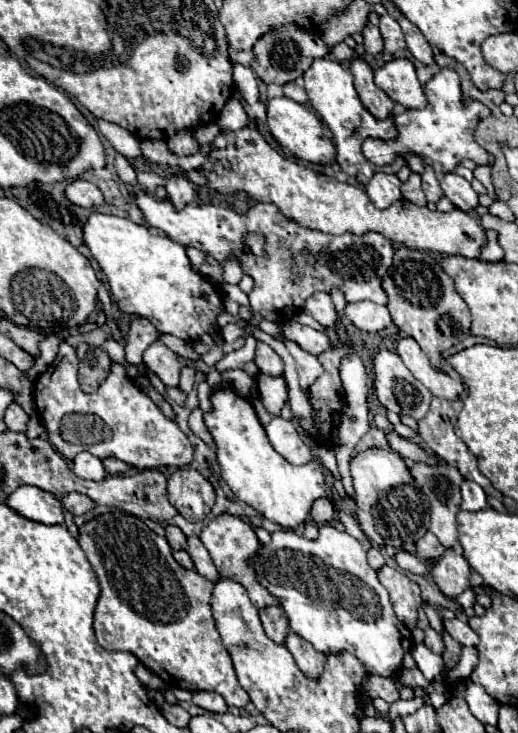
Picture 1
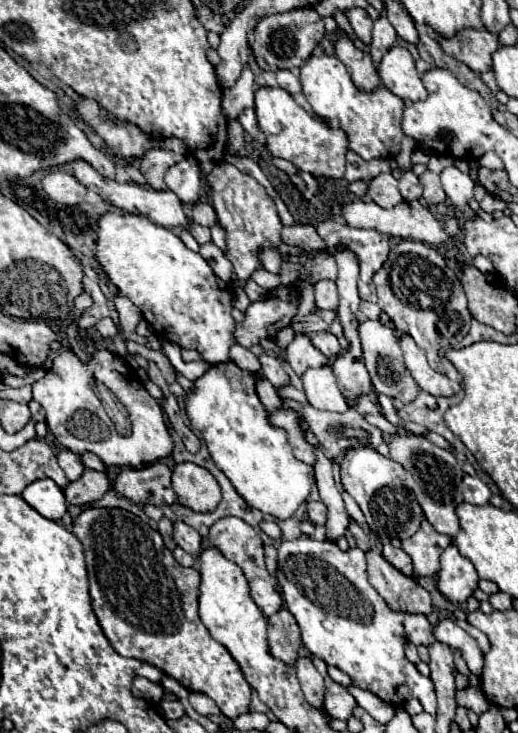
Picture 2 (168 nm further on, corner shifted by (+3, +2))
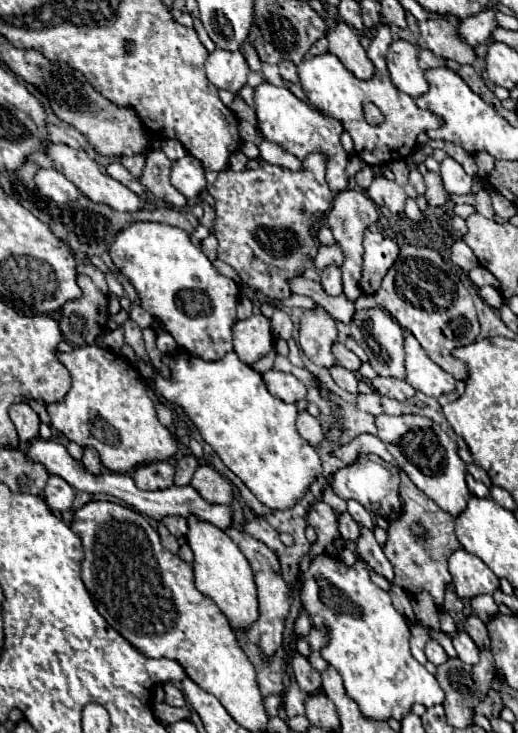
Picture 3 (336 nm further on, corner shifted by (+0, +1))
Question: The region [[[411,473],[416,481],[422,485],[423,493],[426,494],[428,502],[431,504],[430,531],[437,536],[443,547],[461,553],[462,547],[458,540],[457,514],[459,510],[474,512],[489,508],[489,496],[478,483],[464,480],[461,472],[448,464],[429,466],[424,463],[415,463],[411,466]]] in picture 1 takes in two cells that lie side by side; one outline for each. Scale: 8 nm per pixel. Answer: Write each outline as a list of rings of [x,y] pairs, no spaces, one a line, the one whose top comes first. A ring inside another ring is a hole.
[[[415,463],[411,466],[411,473],[416,481],[422,485],[423,493],[426,494],[428,502],[431,504],[430,531],[437,536],[443,547],[461,553],[462,547],[458,540],[458,523],[456,518],[462,502],[460,486],[464,482],[464,477],[461,475],[461,472],[456,467],[448,464],[429,466],[424,463]]]
[[[464,480],[460,486],[460,493],[462,495],[460,510],[474,512],[489,508],[489,496],[475,481]]]

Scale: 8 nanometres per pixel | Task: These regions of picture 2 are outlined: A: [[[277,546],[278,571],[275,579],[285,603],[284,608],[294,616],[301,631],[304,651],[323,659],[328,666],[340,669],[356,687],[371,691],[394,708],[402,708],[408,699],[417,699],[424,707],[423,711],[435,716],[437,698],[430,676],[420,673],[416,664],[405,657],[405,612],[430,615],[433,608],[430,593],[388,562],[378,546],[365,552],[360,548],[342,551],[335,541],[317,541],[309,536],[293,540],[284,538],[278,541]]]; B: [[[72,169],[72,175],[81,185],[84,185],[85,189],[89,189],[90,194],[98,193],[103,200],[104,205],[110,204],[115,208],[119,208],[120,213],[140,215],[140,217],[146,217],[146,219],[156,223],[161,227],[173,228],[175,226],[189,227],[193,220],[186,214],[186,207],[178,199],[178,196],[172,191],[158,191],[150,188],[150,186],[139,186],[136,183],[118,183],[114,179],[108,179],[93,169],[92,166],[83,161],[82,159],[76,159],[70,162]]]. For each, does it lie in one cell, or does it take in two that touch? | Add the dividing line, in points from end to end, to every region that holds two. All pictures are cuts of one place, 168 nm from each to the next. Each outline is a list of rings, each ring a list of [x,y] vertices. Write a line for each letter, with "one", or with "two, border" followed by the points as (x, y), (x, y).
A: two, border (365, 552), (366, 576), (369, 584), (392, 608), (401, 609), (404, 612)
B: one

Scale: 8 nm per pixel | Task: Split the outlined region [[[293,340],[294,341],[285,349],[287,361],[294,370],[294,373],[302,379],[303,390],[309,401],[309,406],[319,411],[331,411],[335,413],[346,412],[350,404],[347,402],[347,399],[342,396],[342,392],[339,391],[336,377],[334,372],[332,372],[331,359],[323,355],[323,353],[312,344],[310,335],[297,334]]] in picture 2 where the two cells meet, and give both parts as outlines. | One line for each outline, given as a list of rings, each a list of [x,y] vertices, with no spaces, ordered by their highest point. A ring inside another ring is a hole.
[[[297,334],[285,349],[287,361],[294,373],[301,377],[308,368],[320,368],[329,364],[331,359],[312,344],[310,335]]]
[[[330,363],[325,367],[306,369],[301,379],[309,406],[314,409],[344,413],[350,407],[339,391]]]

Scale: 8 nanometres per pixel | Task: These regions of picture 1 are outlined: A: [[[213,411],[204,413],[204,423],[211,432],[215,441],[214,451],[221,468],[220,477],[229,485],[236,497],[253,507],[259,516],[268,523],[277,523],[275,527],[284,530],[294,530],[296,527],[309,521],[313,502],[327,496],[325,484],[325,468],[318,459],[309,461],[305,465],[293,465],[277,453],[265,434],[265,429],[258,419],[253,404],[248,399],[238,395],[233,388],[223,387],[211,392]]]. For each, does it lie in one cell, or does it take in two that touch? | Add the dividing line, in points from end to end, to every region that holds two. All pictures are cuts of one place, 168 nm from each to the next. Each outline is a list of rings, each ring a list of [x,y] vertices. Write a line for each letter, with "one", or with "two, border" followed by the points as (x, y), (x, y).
A: one

